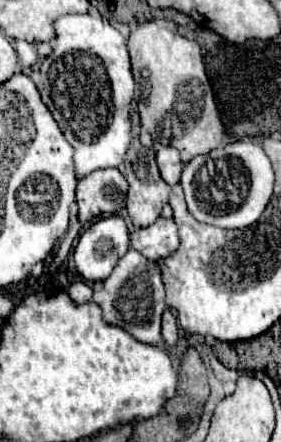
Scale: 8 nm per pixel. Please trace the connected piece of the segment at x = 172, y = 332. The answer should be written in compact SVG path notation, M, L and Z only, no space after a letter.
M164 309L164 315L162 315L162 339L166 345L174 345L178 339L178 325L170 309Z

